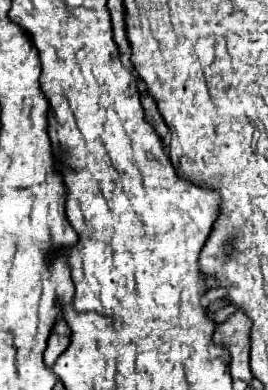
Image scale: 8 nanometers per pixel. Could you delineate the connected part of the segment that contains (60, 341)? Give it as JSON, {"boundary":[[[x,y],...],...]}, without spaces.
{"boundary":[[[60,318],[60,320],[56,322],[56,328],[52,330],[52,336],[50,336],[48,346],[46,346],[46,350],[44,350],[44,362],[46,362],[48,368],[52,368],[52,364],[56,362],[56,358],[68,348],[70,336],[72,336],[72,332],[70,332],[68,324]]]}

